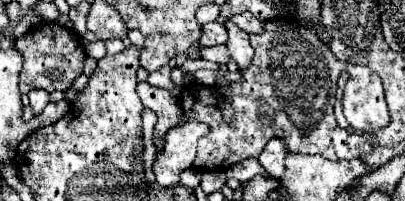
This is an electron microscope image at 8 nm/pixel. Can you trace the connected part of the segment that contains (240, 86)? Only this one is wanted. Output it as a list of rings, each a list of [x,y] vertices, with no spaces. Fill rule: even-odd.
[[[274,18],[264,22],[264,32],[250,34],[250,42],[256,52],[252,64],[242,70],[244,80],[232,84],[230,104],[236,112],[232,124],[222,120],[220,108],[216,106],[224,100],[222,94],[212,94],[212,88],[202,84],[194,84],[192,88],[184,86],[180,96],[184,118],[180,122],[196,118],[210,126],[210,134],[198,142],[198,154],[194,160],[196,168],[228,168],[248,156],[257,159],[274,136],[286,140],[288,152],[322,154],[330,160],[360,158],[372,150],[362,134],[350,134],[336,124],[332,98],[336,94],[338,76],[346,70],[346,64],[334,58],[314,30],[288,18]]]

